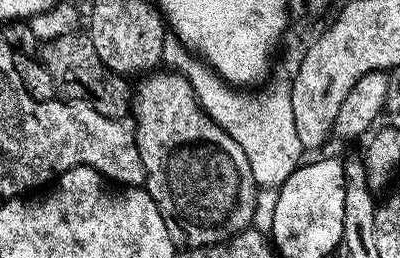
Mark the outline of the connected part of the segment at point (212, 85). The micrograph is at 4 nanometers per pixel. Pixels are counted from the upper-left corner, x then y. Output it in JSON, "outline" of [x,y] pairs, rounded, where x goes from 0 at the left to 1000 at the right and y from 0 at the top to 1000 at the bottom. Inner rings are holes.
{"outline":[[[420,136],[410,167],[410,205],[405,209],[405,244],[413,264],[438,271],[445,287],[463,295],[490,360],[495,403],[510,422],[515,446],[530,453],[545,484],[580,531],[605,578],[610,601],[620,609],[630,647],[635,705],[660,733],[695,733],[703,725],[728,671],[733,671],[758,628],[760,578],[750,562],[750,531],[743,527],[740,465],[733,457],[728,318],[715,302],[695,306],[680,318],[655,360],[620,372],[618,357],[585,341],[563,310],[548,302],[533,275],[533,264],[513,240],[495,233],[473,202],[443,140]]]}

